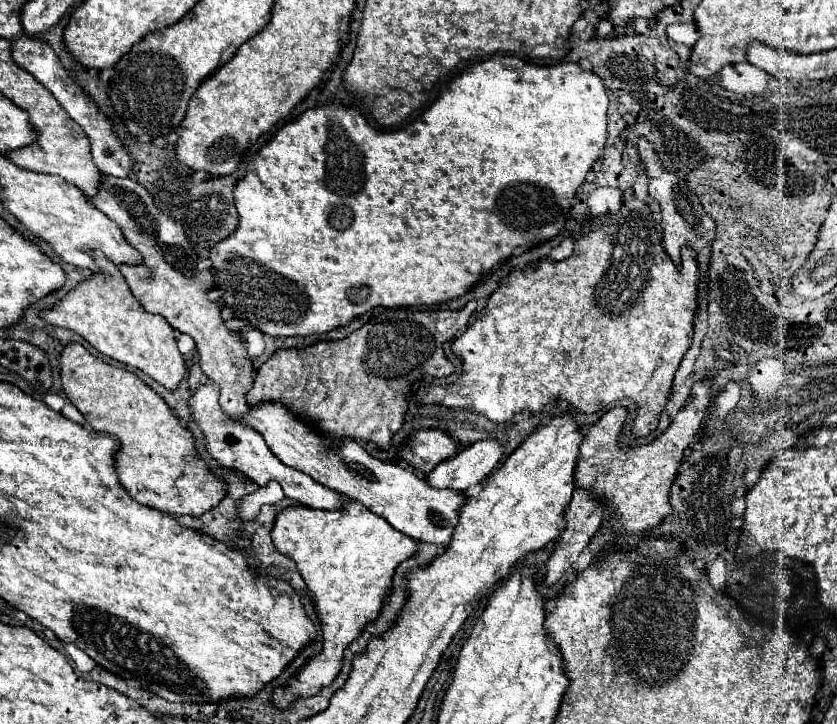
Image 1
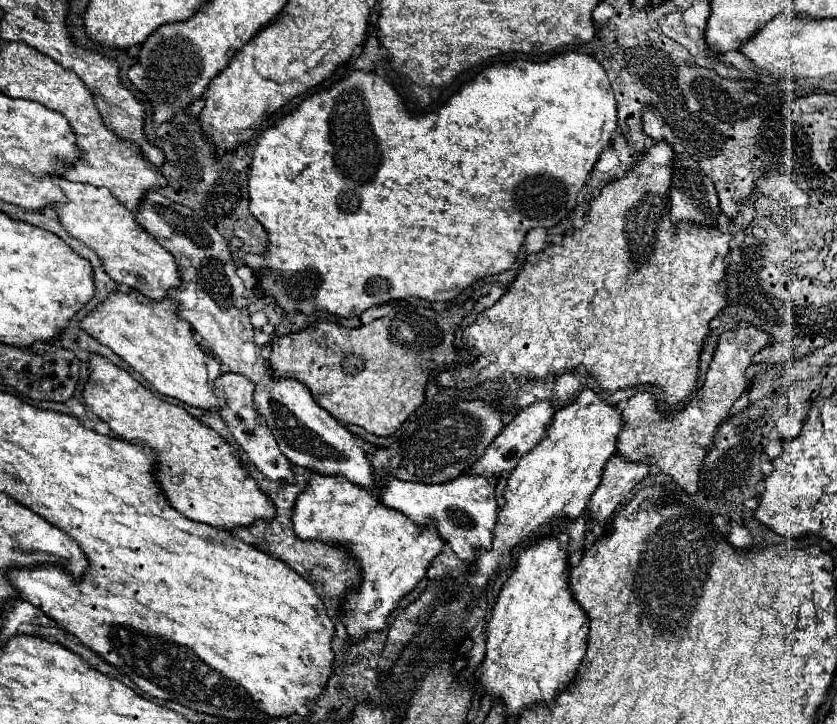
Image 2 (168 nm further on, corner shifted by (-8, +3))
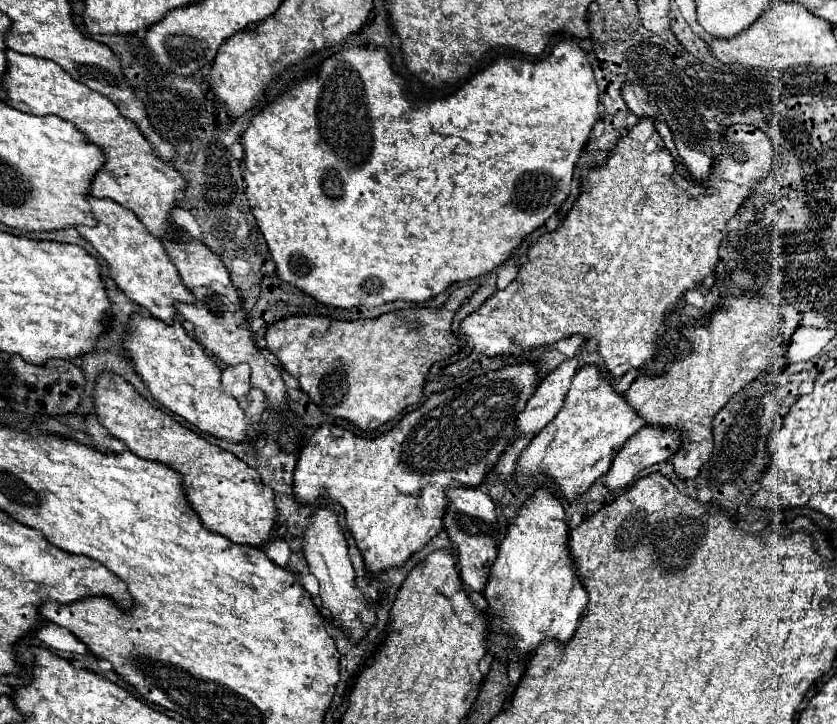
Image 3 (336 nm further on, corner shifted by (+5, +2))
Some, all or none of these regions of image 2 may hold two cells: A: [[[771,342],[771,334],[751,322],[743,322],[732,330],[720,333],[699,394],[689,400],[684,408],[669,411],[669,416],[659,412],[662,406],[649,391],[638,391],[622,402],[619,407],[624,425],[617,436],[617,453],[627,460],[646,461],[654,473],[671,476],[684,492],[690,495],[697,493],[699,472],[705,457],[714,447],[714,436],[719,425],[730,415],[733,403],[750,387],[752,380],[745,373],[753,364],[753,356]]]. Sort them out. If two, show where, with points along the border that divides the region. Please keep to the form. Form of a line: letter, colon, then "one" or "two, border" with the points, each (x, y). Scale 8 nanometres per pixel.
A: one

